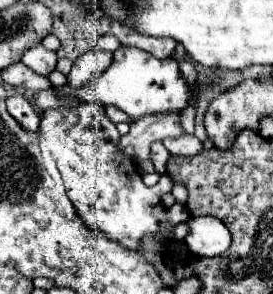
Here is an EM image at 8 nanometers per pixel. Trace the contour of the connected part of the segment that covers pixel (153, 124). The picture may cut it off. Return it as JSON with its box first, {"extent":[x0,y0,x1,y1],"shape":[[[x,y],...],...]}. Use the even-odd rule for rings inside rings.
{"extent":[120,112,186,164],"shape":[[[158,112],[158,114],[146,114],[138,118],[130,132],[120,138],[120,146],[124,154],[130,154],[136,164],[146,160],[150,156],[150,144],[164,138],[180,138],[186,132],[180,124],[178,112]]]}

